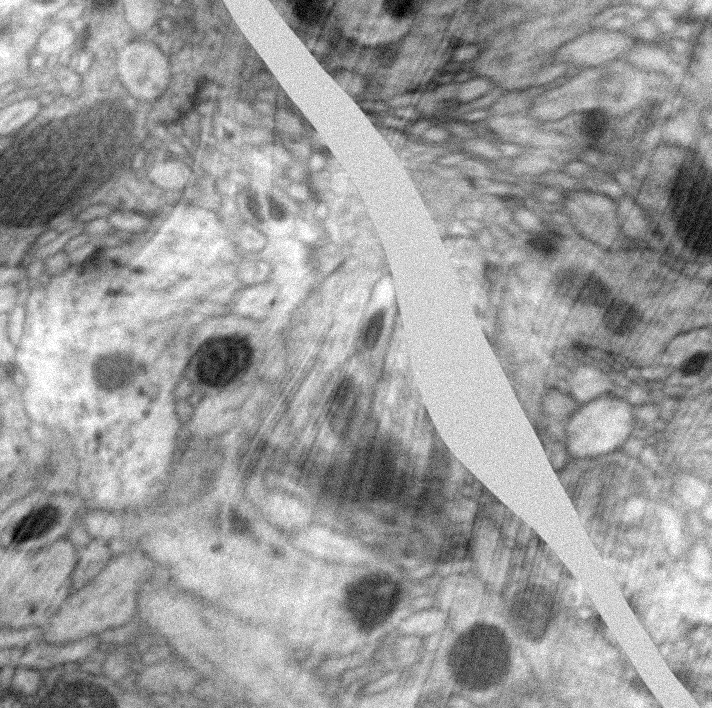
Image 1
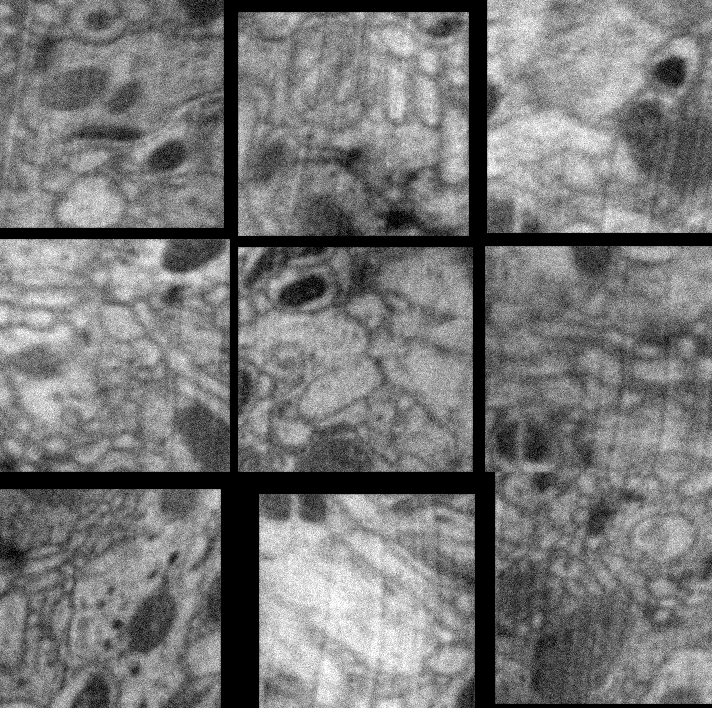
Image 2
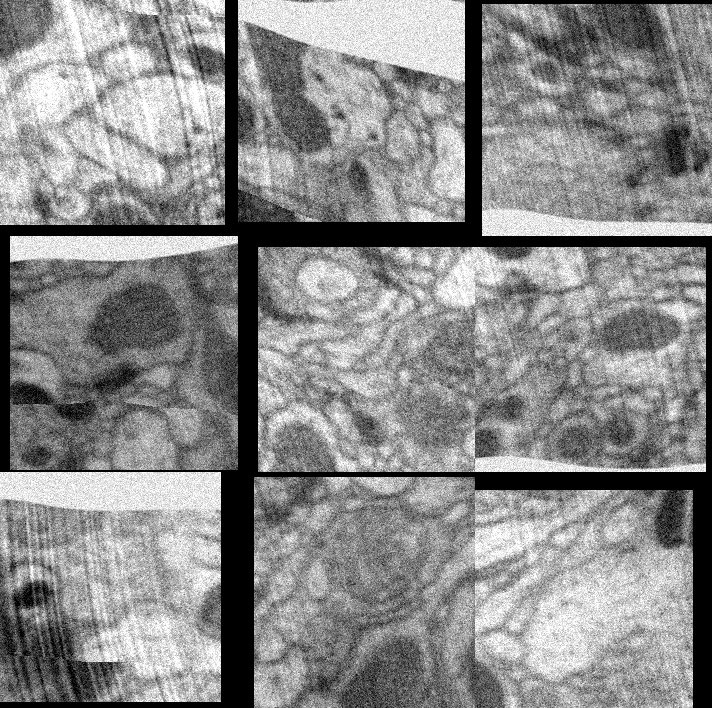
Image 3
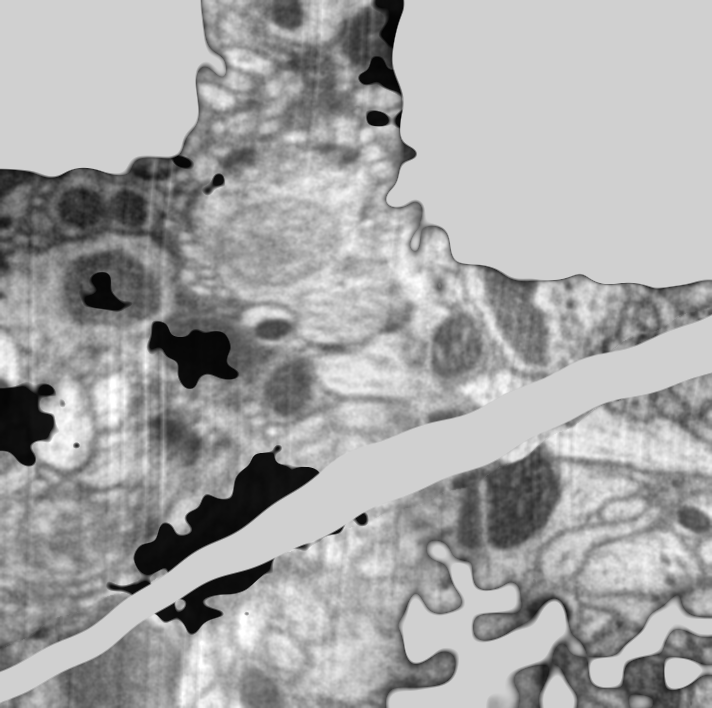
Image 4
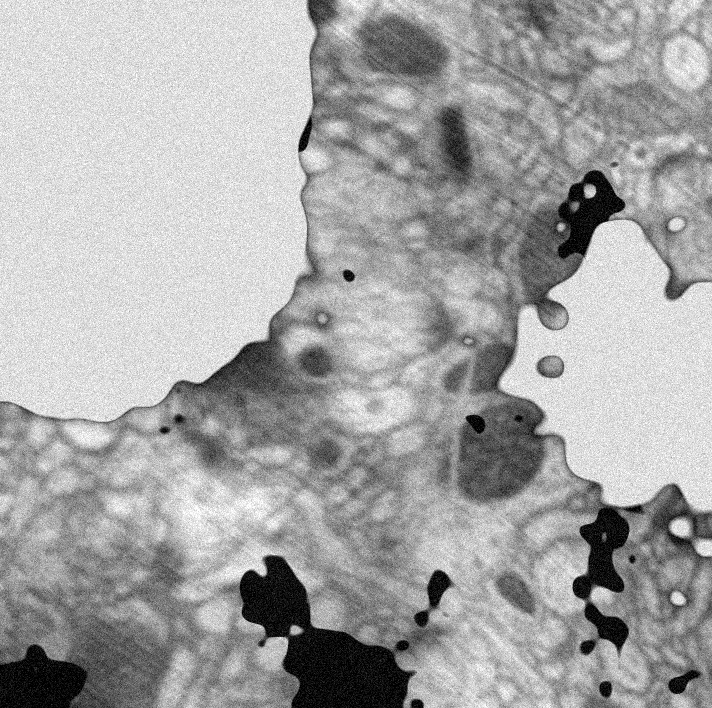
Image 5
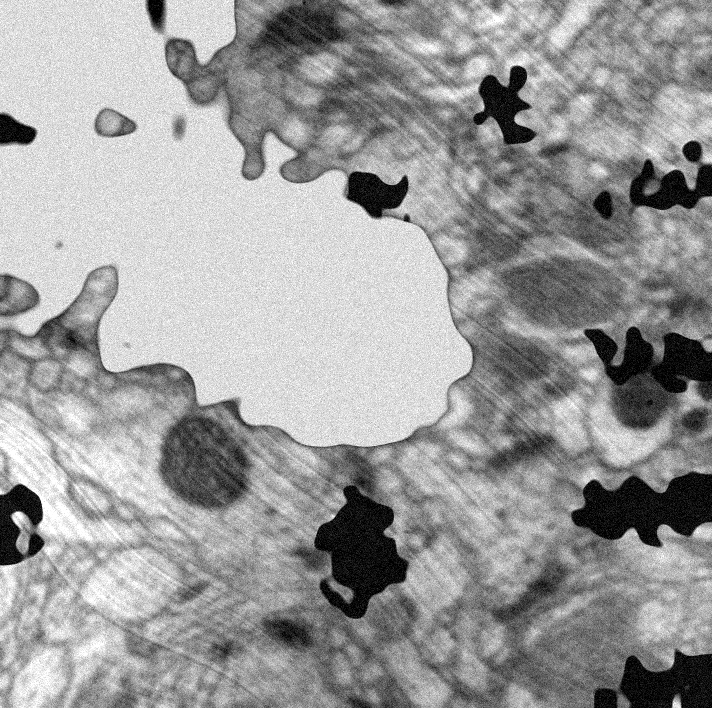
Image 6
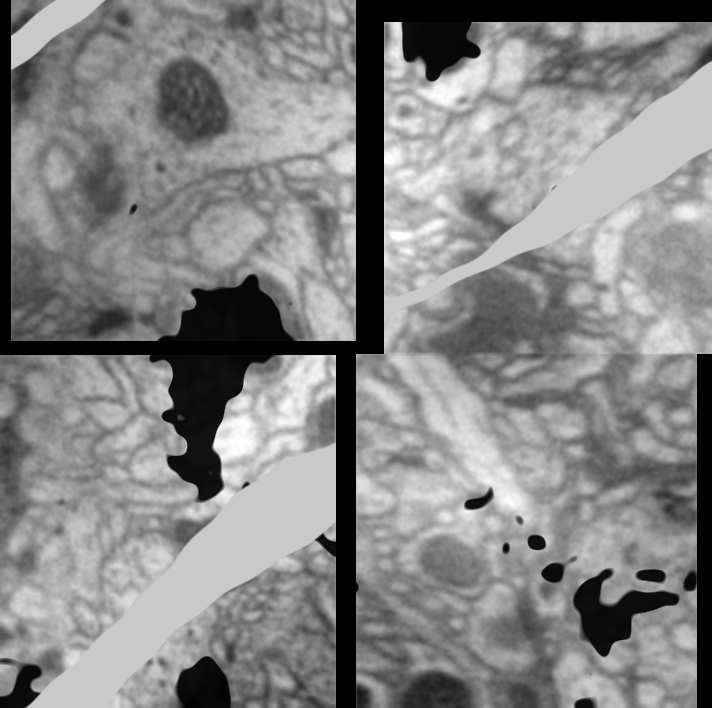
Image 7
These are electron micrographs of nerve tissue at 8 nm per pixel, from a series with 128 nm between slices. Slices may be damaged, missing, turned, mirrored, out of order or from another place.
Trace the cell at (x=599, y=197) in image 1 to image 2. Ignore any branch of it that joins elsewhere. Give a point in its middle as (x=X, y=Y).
(x=96, y=18)

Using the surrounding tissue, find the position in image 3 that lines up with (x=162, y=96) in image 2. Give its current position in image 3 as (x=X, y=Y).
(x=64, y=344)

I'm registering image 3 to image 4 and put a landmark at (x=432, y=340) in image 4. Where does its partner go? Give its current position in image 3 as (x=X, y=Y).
(x=196, y=607)

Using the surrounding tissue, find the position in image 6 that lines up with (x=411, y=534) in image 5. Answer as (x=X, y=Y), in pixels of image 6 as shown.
(x=304, y=546)

